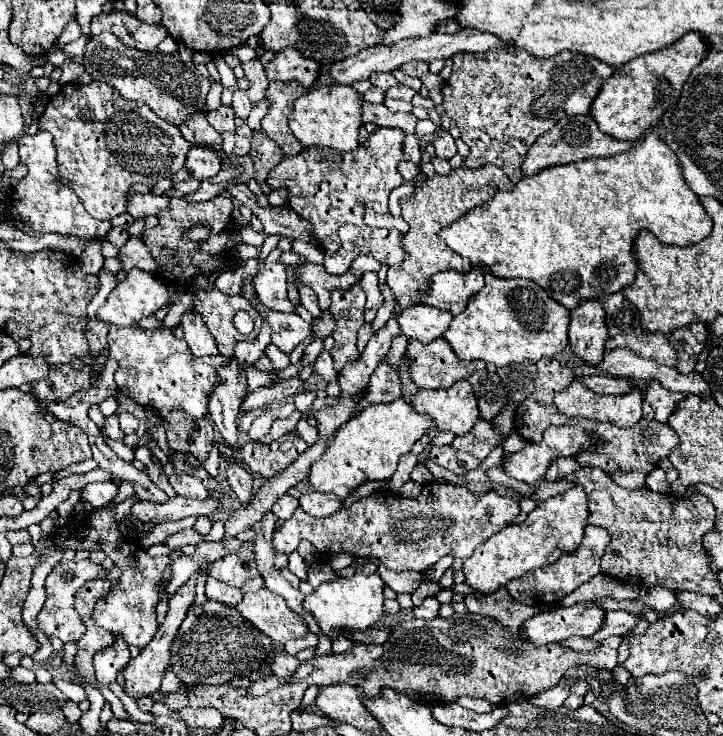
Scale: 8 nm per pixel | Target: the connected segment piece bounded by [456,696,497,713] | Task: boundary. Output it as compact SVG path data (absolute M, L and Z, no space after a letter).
M467 696L457 699L456 702L469 710L476 711L477 713L491 712L493 708L497 707L497 705L493 705L485 699L471 698Z

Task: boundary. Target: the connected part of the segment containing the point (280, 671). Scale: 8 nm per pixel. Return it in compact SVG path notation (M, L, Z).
M279 652L279 654L275 654L275 658L273 658L273 662L271 662L271 672L273 672L275 676L289 678L289 676L295 672L297 666L299 666L299 660L297 660L295 656L285 654L285 652Z

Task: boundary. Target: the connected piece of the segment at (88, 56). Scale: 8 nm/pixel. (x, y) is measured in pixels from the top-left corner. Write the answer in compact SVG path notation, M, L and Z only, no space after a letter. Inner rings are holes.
M111 32L89 38L85 50L85 70L101 82L111 84L125 100L147 104L161 120L181 126L197 112L207 112L205 96L211 82L203 78L193 62L185 62L179 54L161 54L161 52L139 52L125 46Z

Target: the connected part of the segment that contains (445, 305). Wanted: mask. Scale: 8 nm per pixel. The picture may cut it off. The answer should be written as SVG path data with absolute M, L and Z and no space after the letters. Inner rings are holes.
M473 268L469 274L447 270L431 278L429 290L425 296L421 296L419 302L447 310L453 316L457 316L467 306L465 298L475 296L481 288L483 288L483 272L479 268Z

